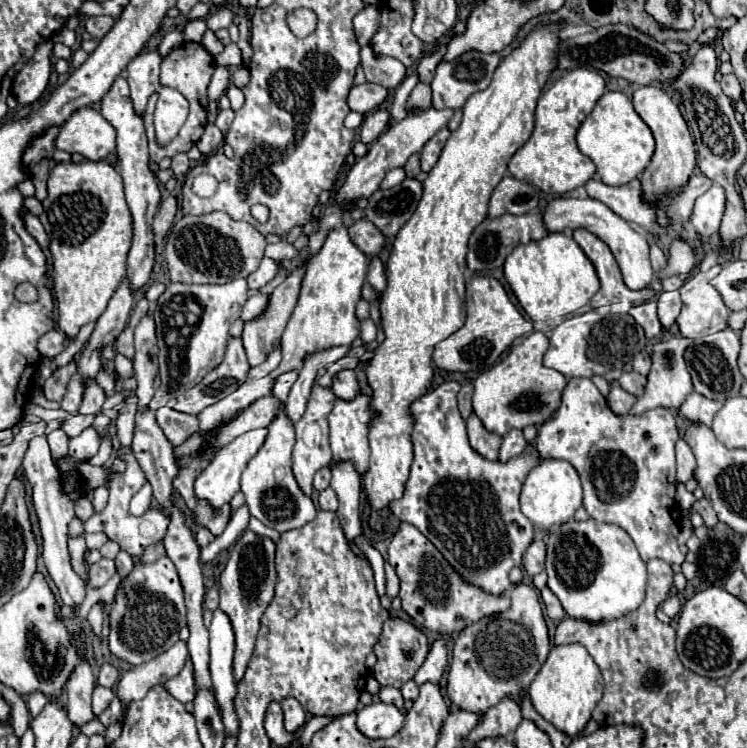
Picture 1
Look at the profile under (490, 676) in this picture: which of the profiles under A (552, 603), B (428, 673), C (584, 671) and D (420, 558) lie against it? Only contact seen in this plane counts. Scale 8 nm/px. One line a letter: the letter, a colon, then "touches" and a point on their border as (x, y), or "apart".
A: touches (541, 602)
B: touches (447, 660)
C: touches (539, 669)
D: touches (486, 616)

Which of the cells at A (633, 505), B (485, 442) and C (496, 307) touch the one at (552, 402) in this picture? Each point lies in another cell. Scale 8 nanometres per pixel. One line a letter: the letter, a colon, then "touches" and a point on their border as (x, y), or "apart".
A: touches (558, 406)
B: touches (484, 425)
C: touches (505, 353)

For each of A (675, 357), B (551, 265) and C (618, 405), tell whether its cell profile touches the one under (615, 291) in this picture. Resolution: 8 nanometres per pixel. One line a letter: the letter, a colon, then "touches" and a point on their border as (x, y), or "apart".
A: apart
B: touches (590, 261)
C: apart

